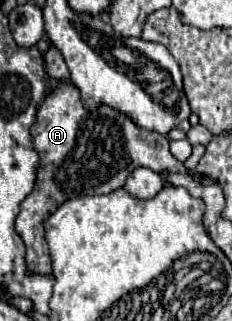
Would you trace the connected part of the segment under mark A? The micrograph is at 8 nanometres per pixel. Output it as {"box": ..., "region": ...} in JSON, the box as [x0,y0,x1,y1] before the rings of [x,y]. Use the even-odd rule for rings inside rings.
{"box":[16,82,192,274],"region":[[[60,82],[44,98],[30,132],[34,148],[40,154],[40,166],[36,174],[36,186],[20,204],[20,214],[16,218],[16,232],[24,238],[28,248],[26,264],[30,272],[50,274],[52,260],[44,240],[44,220],[68,198],[84,194],[108,194],[116,188],[122,188],[128,174],[140,166],[148,166],[158,174],[192,174],[170,154],[168,138],[164,134],[148,132],[136,126],[126,114],[106,104],[88,110],[80,100],[78,88],[70,82]]]}

